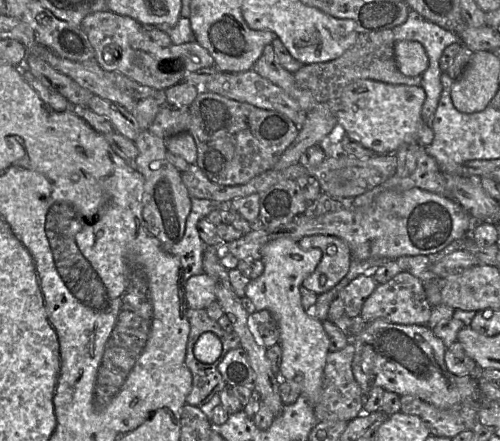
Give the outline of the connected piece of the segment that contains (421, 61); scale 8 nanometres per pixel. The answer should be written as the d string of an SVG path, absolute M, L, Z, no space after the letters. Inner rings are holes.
M399 41L394 51L398 69L407 77L422 76L429 67L428 55L419 42Z

